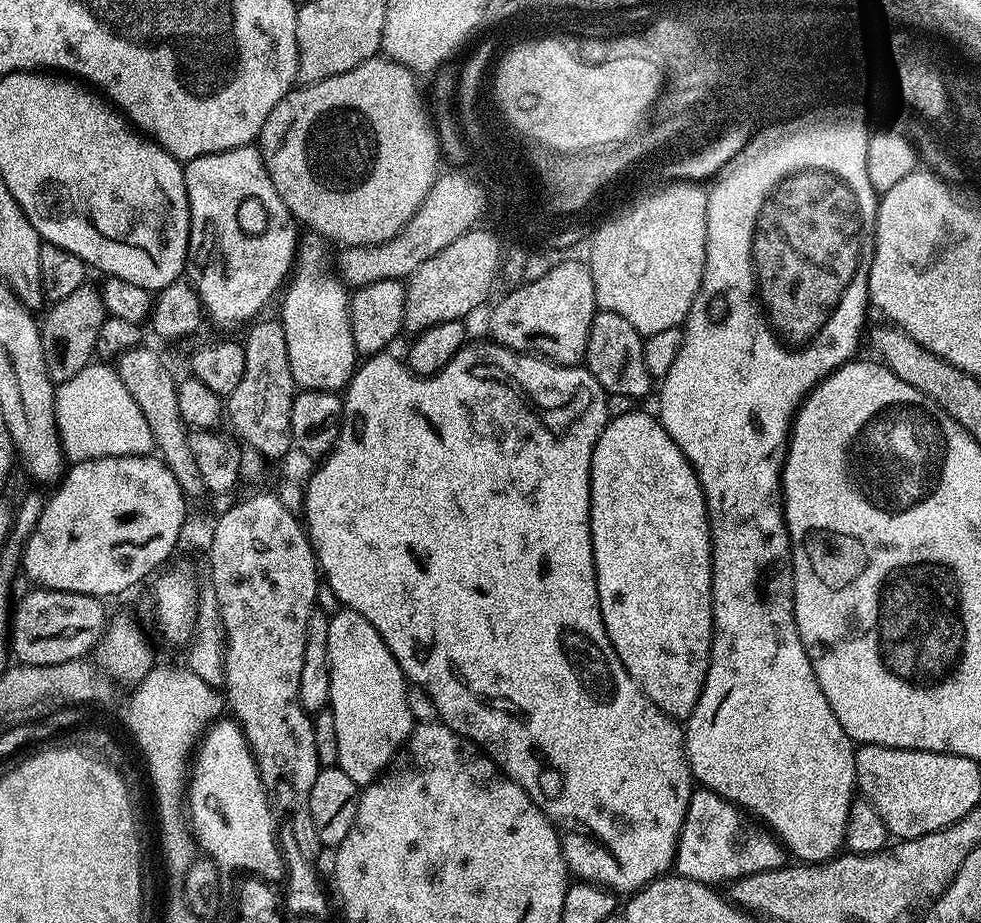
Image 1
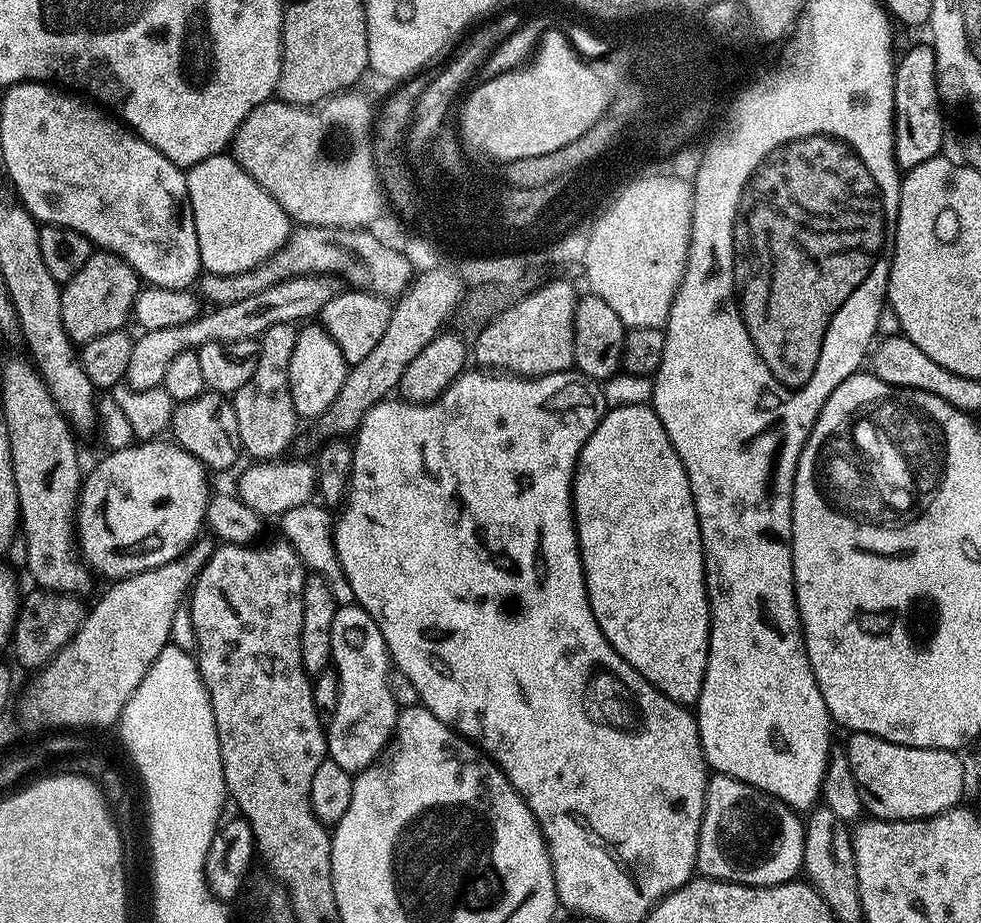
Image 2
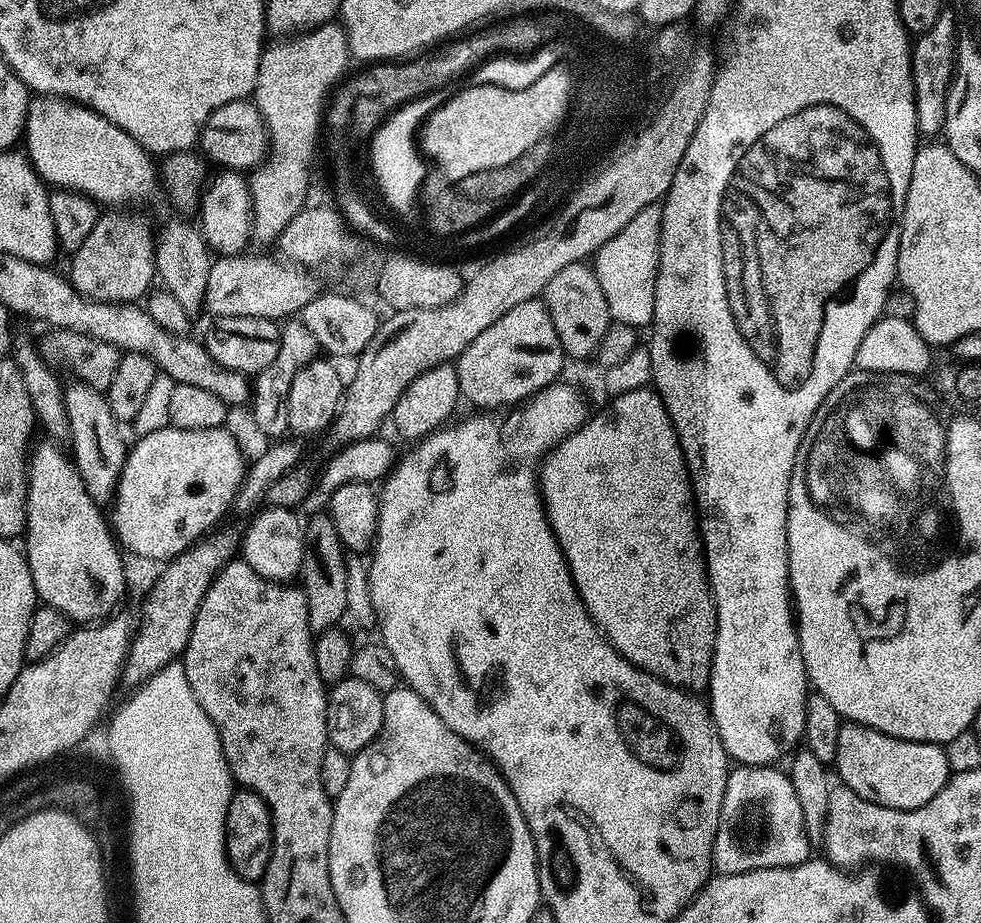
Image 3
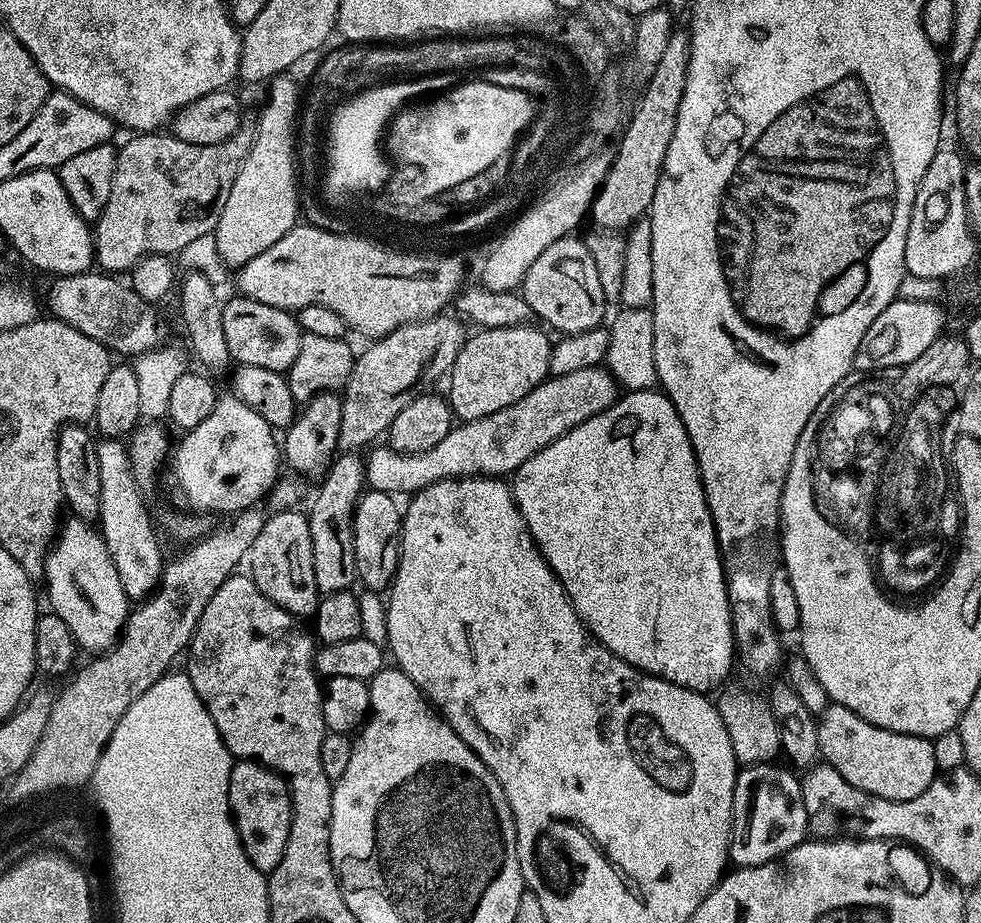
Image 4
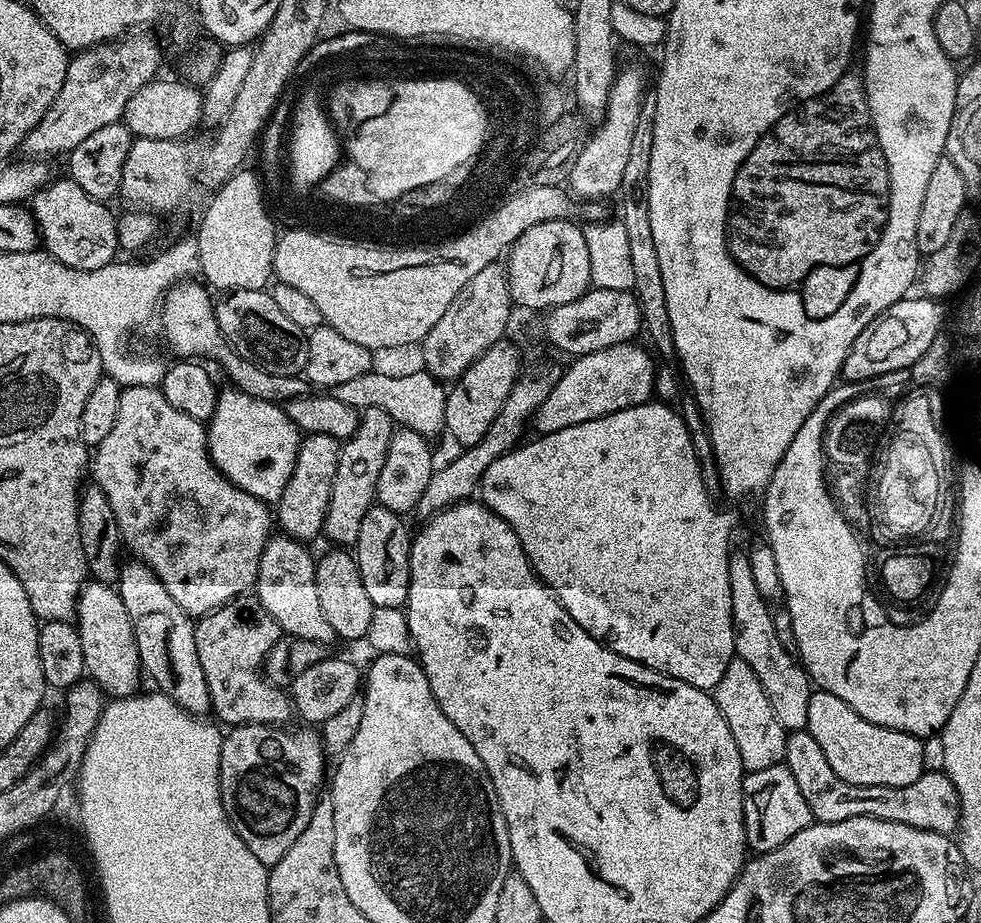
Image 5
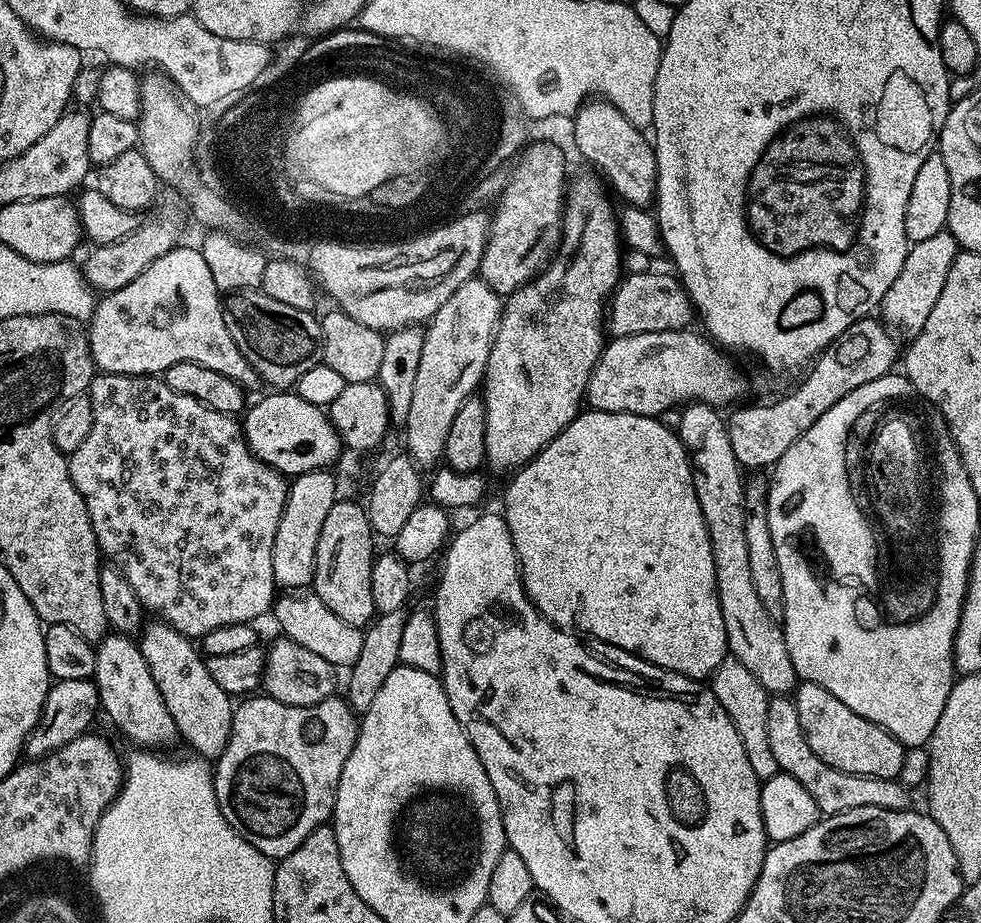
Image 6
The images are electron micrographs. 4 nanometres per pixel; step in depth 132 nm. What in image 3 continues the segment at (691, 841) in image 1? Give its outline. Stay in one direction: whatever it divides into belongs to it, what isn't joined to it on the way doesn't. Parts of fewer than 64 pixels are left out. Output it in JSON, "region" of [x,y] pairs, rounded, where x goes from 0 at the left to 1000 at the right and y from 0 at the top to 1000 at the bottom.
{"region":[[[755,828],[743,835],[726,922],[726,939],[733,948],[813,938],[825,931],[818,872],[802,835],[793,833],[778,828]]]}

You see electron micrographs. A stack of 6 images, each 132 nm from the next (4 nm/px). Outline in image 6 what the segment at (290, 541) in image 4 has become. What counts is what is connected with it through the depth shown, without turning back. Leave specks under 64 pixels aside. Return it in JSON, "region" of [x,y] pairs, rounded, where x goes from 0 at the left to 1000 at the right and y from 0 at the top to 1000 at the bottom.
{"region":[[[298,639],[282,645],[275,663],[281,666],[281,676],[293,692],[304,696],[304,700],[312,700],[316,709],[332,713],[339,724],[354,726],[361,717],[365,717],[365,709],[369,709],[371,680],[362,680],[357,678],[357,674],[349,674],[349,670],[345,670],[345,665],[340,665],[340,661],[336,661],[336,657],[332,657],[332,652],[328,652],[321,641]]]}

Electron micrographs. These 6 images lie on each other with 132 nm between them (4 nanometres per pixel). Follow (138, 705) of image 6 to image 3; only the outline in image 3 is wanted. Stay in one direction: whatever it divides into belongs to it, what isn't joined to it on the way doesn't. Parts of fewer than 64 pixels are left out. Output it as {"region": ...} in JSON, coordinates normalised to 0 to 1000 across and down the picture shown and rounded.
{"region":[[[38,480],[29,496],[27,601],[31,622],[35,626],[35,639],[48,658],[63,661],[63,665],[67,665],[74,674],[101,674],[123,658],[122,649],[126,646],[124,598],[107,556],[106,559],[102,556],[105,555],[103,547],[98,546],[92,535],[88,535],[88,527],[76,502],[67,493],[66,486],[65,490],[61,486],[64,484],[48,480]]]}

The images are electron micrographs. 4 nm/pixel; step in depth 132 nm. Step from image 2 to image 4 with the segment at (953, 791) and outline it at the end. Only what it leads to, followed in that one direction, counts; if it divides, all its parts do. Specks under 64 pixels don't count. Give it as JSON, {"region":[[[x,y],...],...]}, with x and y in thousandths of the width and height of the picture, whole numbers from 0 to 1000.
{"region":[[[849,762],[835,772],[832,785],[839,827],[850,830],[866,852],[875,852],[875,856],[883,856],[883,860],[895,860],[895,865],[908,867],[936,865],[956,840],[949,801],[893,789],[875,778],[871,769]]]}

